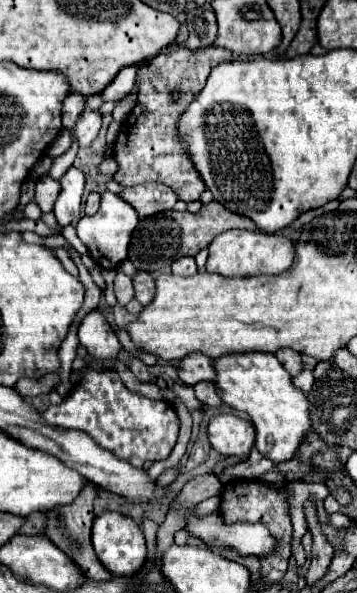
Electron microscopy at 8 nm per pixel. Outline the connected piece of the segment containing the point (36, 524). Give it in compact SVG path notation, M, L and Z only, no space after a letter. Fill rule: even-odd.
M31 513L27 517L27 523L21 527L21 533L23 535L45 535L45 523L47 523L45 513Z

